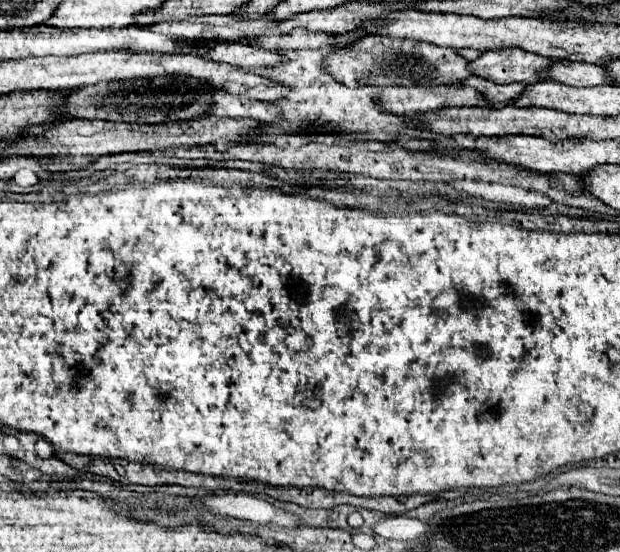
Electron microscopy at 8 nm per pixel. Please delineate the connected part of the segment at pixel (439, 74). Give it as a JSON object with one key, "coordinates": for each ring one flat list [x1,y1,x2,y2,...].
{"coordinates":[[366,35,350,47,330,53,326,67,340,83,348,87,360,85,450,85,462,83,472,77,468,59,464,59,454,47,440,47,434,43,414,39,390,39,382,35]]}

